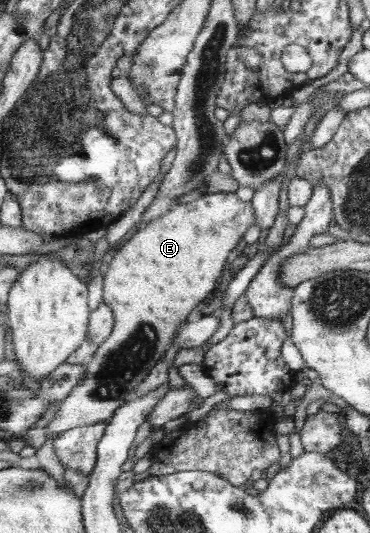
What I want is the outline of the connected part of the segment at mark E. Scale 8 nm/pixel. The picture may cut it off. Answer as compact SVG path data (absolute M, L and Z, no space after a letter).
M236 192L211 193L188 203L178 203L172 206L161 217L147 223L144 228L125 243L121 243L117 253L110 261L104 277L104 300L113 312L113 330L111 334L99 345L92 361L86 365L85 377L81 383L70 392L65 400L60 402L58 412L46 424L44 431L46 437L56 437L62 432L110 421L118 407L125 403L122 401L122 391L132 389L148 375L148 367L156 365L164 351L170 347L170 341L177 339L178 328L186 323L186 315L214 289L226 259L242 239L248 227L256 225L254 209L251 203L244 203L238 199Z

